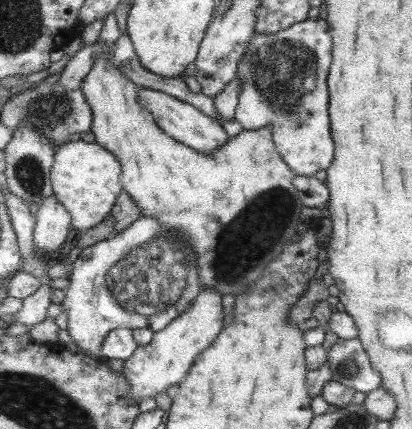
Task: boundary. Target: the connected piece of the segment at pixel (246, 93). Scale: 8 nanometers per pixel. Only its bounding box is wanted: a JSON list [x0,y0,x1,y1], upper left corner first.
[233,19,332,176]

